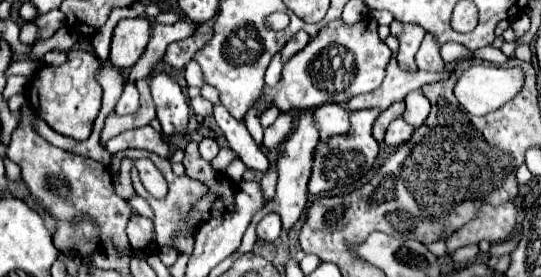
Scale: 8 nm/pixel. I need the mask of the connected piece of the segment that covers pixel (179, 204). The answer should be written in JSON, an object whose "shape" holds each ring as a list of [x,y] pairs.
{"shape":[[[136,148],[124,150],[124,152],[120,152],[120,154],[116,154],[116,156],[112,158],[112,166],[118,168],[122,158],[132,158],[132,160],[138,160],[138,158],[150,158],[150,160],[156,164],[156,168],[162,172],[162,176],[166,178],[166,182],[168,182],[168,194],[166,194],[166,198],[158,200],[158,198],[154,198],[154,196],[150,196],[150,194],[146,192],[146,188],[142,186],[142,182],[140,182],[140,178],[138,178],[138,170],[132,170],[132,182],[134,182],[134,188],[136,188],[138,196],[146,198],[146,200],[150,202],[150,206],[154,208],[154,212],[156,212],[156,216],[154,216],[154,230],[156,230],[154,246],[158,246],[158,248],[160,248],[160,246],[172,246],[172,236],[174,236],[176,232],[180,232],[180,234],[192,234],[192,228],[186,224],[188,210],[190,210],[190,206],[192,206],[196,200],[200,200],[200,198],[206,194],[206,186],[200,184],[198,180],[188,178],[188,176],[176,176],[176,174],[172,172],[172,168],[170,168],[168,158],[162,158],[162,156],[154,154],[154,152],[148,152],[148,150],[136,150]]]}

